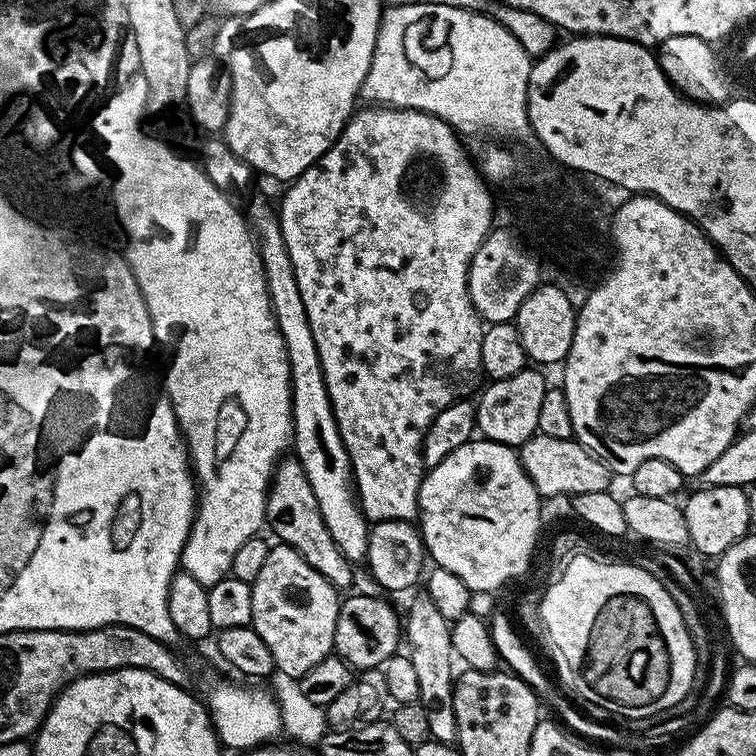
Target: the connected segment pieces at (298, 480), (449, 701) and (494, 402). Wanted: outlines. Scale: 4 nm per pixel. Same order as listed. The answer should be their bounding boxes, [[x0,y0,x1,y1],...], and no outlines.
[[264,458,353,590],[402,594,456,744],[475,366,550,449]]

